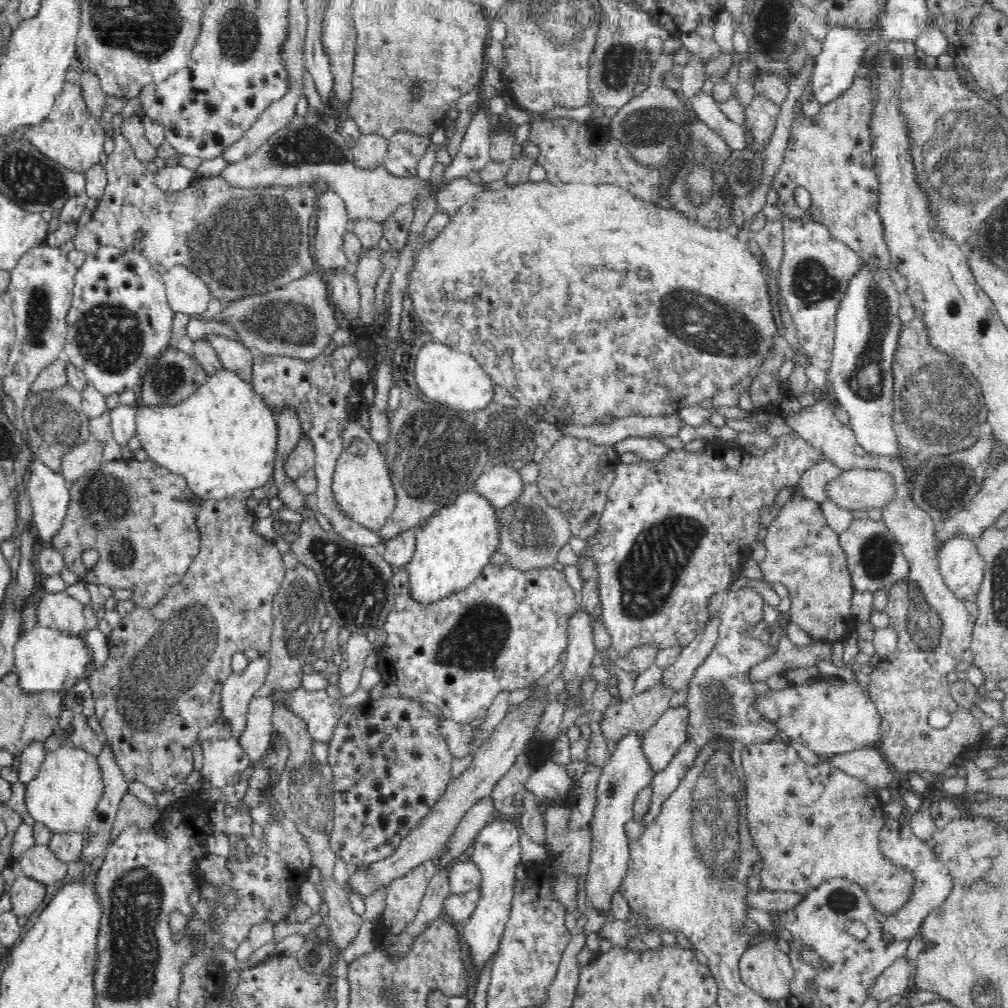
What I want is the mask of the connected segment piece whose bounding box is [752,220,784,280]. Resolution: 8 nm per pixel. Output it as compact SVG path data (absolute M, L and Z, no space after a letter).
M767 221L762 230L752 236L762 251L771 279L778 279L783 258L783 221Z

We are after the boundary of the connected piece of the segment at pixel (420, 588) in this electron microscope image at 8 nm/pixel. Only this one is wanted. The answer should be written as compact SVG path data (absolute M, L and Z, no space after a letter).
M474 491L459 494L450 504L441 506L418 526L415 534L415 549L411 559L405 564L409 595L418 605L430 605L450 599L461 590L468 588L484 565L489 562L498 546L497 516L495 507Z

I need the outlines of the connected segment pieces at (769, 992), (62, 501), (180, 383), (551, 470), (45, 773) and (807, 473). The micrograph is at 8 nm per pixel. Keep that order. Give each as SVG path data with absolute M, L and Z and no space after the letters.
M764 932L758 939L753 938L752 942L743 950L739 958L739 973L741 979L756 994L770 999L775 1004L779 999L786 999L790 994L794 965L788 954L784 954L778 948L774 935Z
M34 459L29 462L30 478L26 482L33 510L33 522L40 538L46 543L59 531L70 502L70 483L62 476L55 474L42 461Z
M171 346L155 362L148 362L146 366L140 392L140 404L144 404L144 407L174 406L190 397L208 378L208 374L195 358Z
M562 434L546 452L539 464L536 484L546 501L558 507L568 519L573 536L585 540L595 531L618 463L619 455L614 447L568 434Z
M62 744L44 755L41 770L24 787L26 807L34 820L50 827L54 833L85 833L100 802L104 783L97 757L84 749Z
M820 459L805 467L796 485L804 497L810 497L817 503L821 503L827 499L824 492L825 484L841 472L842 470L836 468L831 462Z

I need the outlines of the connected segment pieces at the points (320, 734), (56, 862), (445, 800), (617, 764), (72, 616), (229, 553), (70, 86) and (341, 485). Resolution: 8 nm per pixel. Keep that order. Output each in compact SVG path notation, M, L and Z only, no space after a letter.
M303 687L280 696L280 701L308 721L312 742L330 742L338 718L343 713L340 699L329 697L326 690L307 691Z
M34 845L19 859L23 874L42 884L52 886L68 874L68 864L63 863L49 845Z
M541 686L518 706L509 708L504 720L501 720L490 736L476 748L468 768L457 778L451 777L444 794L413 827L407 830L401 843L390 856L365 865L350 866L344 893L347 896L358 894L362 898L372 895L379 889L388 887L395 878L405 875L406 871L413 869L417 864L432 861L438 856L464 813L481 798L490 796L494 785L511 769L518 754L527 750L527 743L534 736L534 726L540 721L546 702L546 689Z
M630 729L615 742L610 758L598 777L595 788L596 804L593 810L593 819L590 822L591 849L590 862L585 874L587 899L592 899L594 908L603 910L605 918L611 920L609 899L616 890L619 890L622 877L625 873L629 857L629 838L625 835L624 824L634 814L633 800L639 790L649 787L654 778L654 769L645 754L645 734L638 729Z
M66 590L39 595L39 625L80 635L85 632L85 605Z
M188 496L190 501L197 506L195 512L195 525L199 532L199 551L194 560L188 565L186 572L177 583L170 585L165 593L150 608L135 606L134 609L122 618L122 622L110 632L108 636L107 659L102 666L90 666L88 677L90 689L93 691L95 700L95 716L102 726L101 739L110 749L116 766L123 772L126 784L140 782L152 790L152 794L164 794L167 789L172 789L180 782L185 782L186 777L192 772L192 746L196 742L197 734L203 726L214 724L219 717L219 696L223 683L231 676L230 661L232 654L238 650L245 651L254 649L262 655L268 655L271 650L271 634L273 628L272 599L278 590L287 569L282 561L282 554L276 545L266 537L253 532L252 526L256 522L254 511L246 508L244 502L234 502L229 499L214 500L209 498Z
M74 67L67 70L61 91L57 94L50 115L40 124L30 124L24 128L24 136L51 160L76 172L85 173L93 164L99 163L103 152L105 132L88 110L85 103L78 72Z
M350 420L345 424L344 430L341 432L343 447L340 456L335 464L335 471L332 482L332 493L334 499L340 505L340 509L352 518L352 520L360 523L364 528L377 532L383 524L386 524L387 518L392 514L396 506L395 484L392 482L389 463L387 456L380 452L380 446L371 437L364 426L356 423L356 420Z

